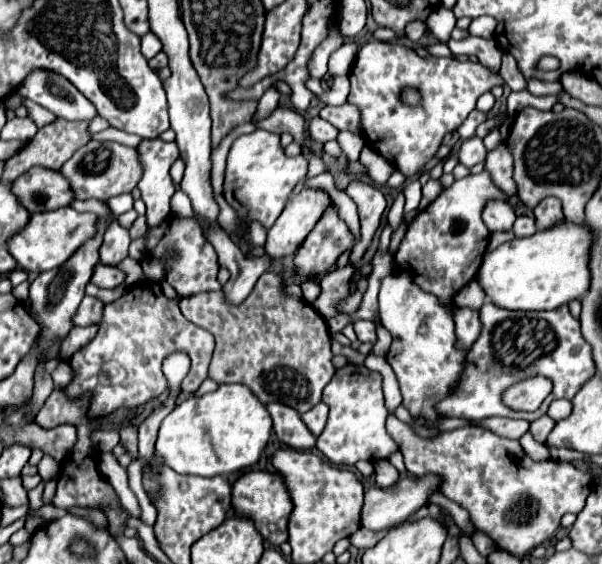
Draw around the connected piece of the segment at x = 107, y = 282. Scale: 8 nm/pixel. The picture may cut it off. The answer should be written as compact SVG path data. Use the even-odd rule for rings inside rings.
M97 263L91 275L91 283L97 287L117 287L123 283L123 279L125 279L125 273L119 267L111 267L103 263Z

